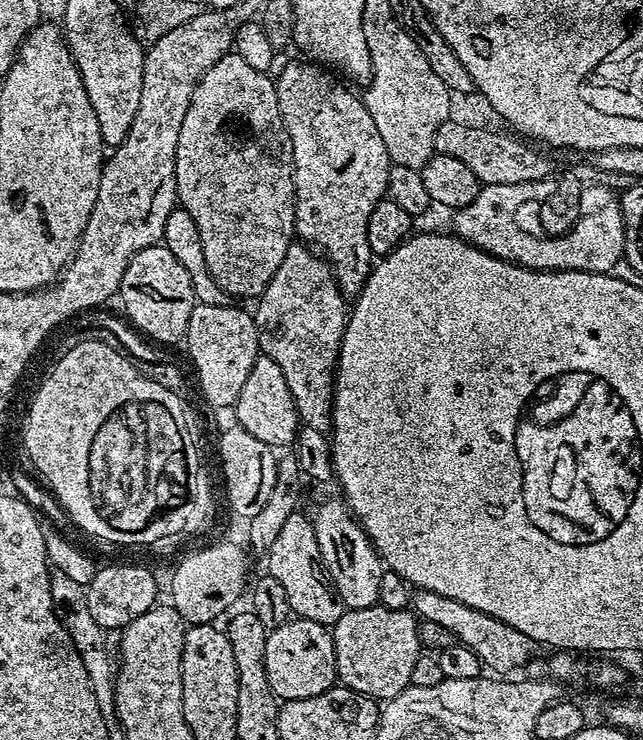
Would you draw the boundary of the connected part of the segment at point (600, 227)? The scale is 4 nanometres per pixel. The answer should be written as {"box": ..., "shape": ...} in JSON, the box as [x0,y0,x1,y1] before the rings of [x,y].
{"box":[451,179,624,273],"shape":[[[551,179],[518,186],[485,184],[478,198],[466,208],[455,209],[451,231],[466,243],[496,256],[499,260],[538,272],[603,272],[611,273],[624,260],[624,219],[617,193],[609,188],[585,188],[576,204],[576,221],[565,232],[551,232],[544,225],[544,211],[552,200]]]}

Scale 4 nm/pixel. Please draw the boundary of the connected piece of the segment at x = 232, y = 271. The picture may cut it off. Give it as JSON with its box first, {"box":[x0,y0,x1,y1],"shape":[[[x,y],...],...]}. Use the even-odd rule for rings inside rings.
{"box":[176,55,296,298],"shape":[[[238,55],[222,57],[196,83],[186,118],[182,118],[182,130],[178,130],[176,199],[198,226],[202,254],[214,282],[232,298],[260,297],[270,278],[278,274],[278,266],[282,266],[282,258],[286,258],[286,250],[294,242],[296,191],[273,77],[250,70]]]}

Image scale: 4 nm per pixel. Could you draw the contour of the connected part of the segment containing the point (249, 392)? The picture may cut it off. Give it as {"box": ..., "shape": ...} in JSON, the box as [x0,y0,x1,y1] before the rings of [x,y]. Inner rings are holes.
{"box":[234,355,301,450],"shape":[[[259,355],[242,386],[242,394],[238,394],[234,405],[235,423],[245,428],[258,442],[270,445],[274,450],[288,450],[296,443],[296,433],[301,427],[300,415],[296,412],[294,398],[290,394],[290,386],[286,386],[286,378],[282,370],[278,370],[278,362],[266,355]]]}

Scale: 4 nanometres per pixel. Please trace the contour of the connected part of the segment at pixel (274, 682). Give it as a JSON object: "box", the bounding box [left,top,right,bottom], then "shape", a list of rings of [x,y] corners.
{"box":[266,618,337,701],"shape":[[[293,618],[271,629],[266,638],[266,678],[281,701],[314,698],[337,683],[336,651],[331,631],[325,625]]]}

